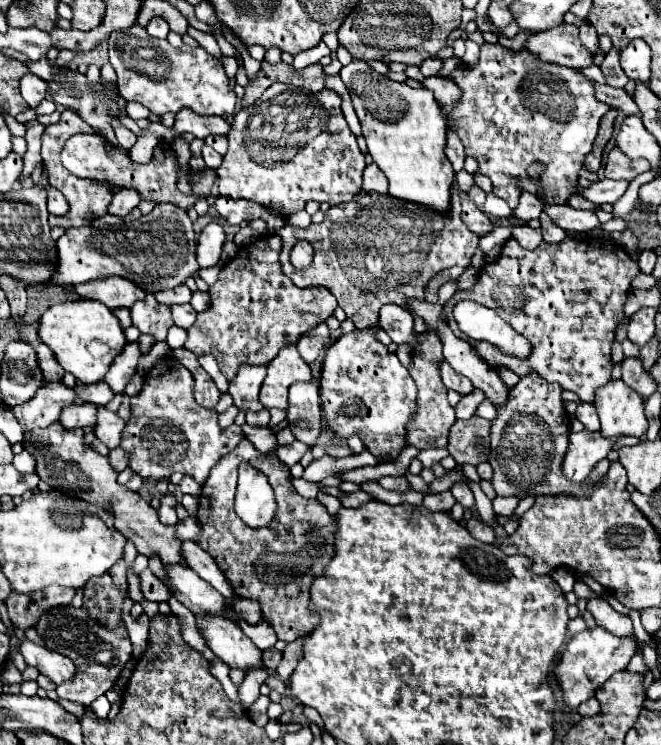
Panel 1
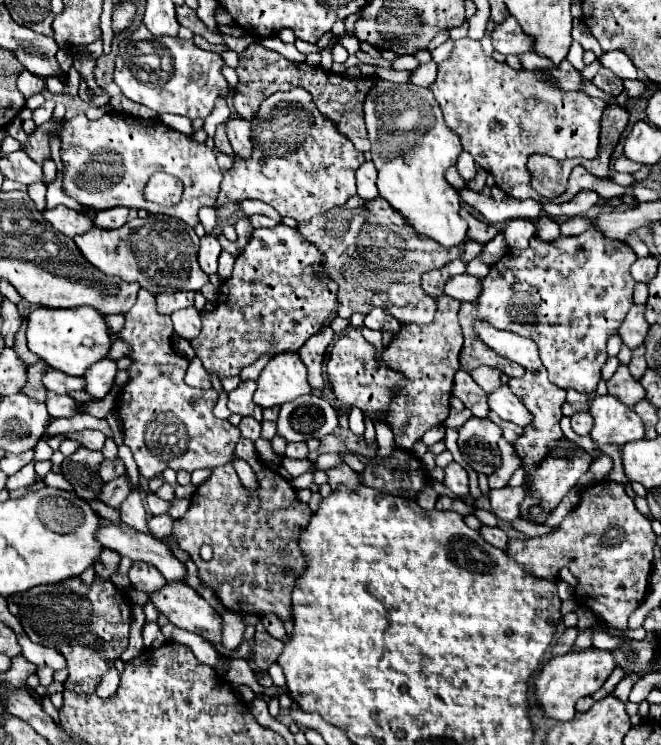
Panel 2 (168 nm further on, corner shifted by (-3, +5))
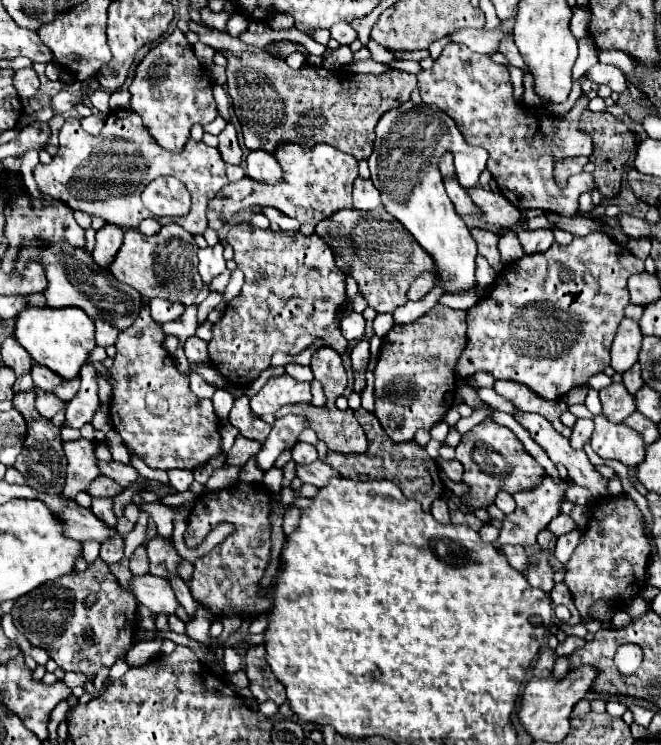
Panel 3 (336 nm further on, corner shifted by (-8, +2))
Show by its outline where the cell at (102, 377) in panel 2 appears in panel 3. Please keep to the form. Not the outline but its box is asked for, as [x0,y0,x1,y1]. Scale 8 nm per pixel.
[66,363,100,429]

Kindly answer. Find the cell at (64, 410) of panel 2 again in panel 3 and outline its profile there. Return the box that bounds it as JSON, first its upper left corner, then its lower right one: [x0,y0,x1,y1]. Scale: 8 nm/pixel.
[36,391,64,419]

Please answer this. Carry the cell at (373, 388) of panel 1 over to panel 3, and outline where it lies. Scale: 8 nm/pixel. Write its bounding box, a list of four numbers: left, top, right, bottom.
[350,339,370,373]

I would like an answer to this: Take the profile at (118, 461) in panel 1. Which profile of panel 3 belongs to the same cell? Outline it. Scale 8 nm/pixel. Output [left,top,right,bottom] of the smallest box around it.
[88,475,124,497]

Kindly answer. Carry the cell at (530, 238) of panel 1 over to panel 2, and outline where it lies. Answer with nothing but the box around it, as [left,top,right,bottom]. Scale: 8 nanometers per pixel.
[503,220,535,248]

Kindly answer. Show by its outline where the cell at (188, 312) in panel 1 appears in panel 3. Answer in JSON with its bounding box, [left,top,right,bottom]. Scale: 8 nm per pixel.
[184,335,210,363]

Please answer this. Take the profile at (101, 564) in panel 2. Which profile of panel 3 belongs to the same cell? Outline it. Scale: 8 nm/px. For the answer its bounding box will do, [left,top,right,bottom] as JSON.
[100,535,124,565]

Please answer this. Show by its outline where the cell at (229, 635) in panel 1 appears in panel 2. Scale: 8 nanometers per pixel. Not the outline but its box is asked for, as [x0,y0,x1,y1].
[149,582,221,642]

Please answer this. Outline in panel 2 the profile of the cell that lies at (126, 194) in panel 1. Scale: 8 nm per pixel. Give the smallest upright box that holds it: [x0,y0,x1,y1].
[95,208,127,230]

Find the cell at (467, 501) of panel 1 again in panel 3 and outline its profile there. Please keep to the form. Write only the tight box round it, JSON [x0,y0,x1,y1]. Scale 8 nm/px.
[440,459,464,483]

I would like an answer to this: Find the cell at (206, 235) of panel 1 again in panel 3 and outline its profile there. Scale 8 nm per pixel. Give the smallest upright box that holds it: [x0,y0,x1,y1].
[198,243,226,283]

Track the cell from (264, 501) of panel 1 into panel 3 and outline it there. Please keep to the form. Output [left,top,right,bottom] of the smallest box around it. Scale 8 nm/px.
[110,305,222,469]

